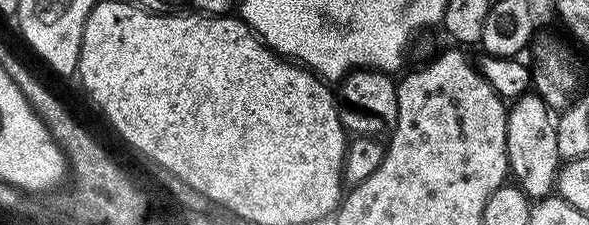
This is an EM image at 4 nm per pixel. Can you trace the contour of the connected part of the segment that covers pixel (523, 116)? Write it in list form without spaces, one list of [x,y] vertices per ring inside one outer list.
[[[535,92],[523,94],[508,109],[506,126],[508,169],[516,185],[531,200],[548,197],[554,189],[555,177],[561,165],[556,130],[552,113]]]

